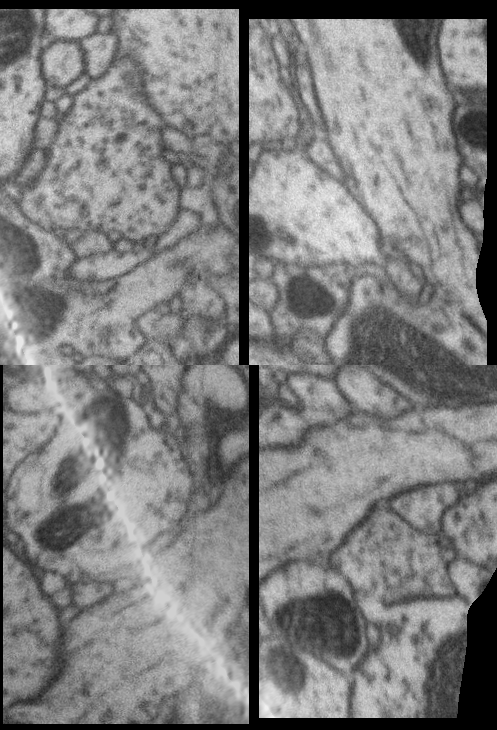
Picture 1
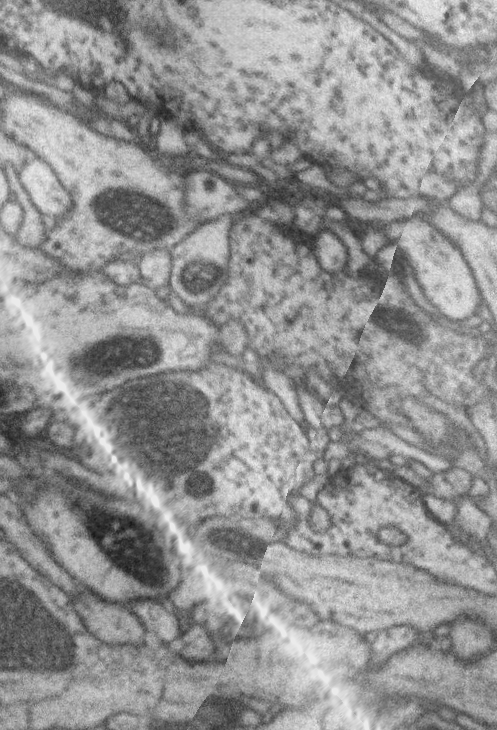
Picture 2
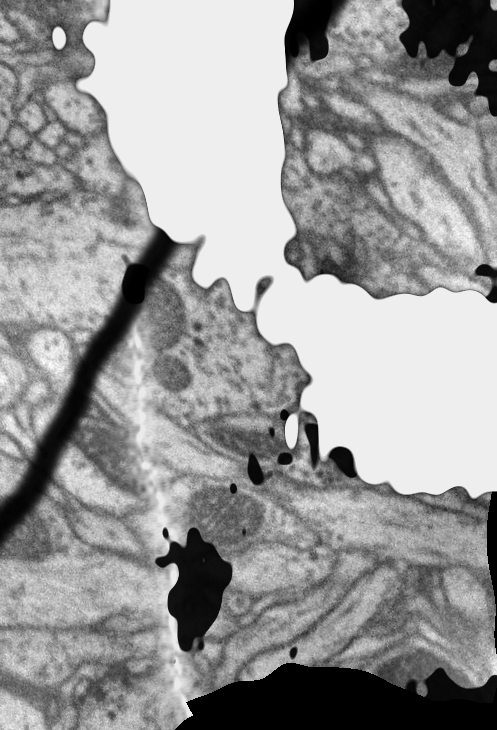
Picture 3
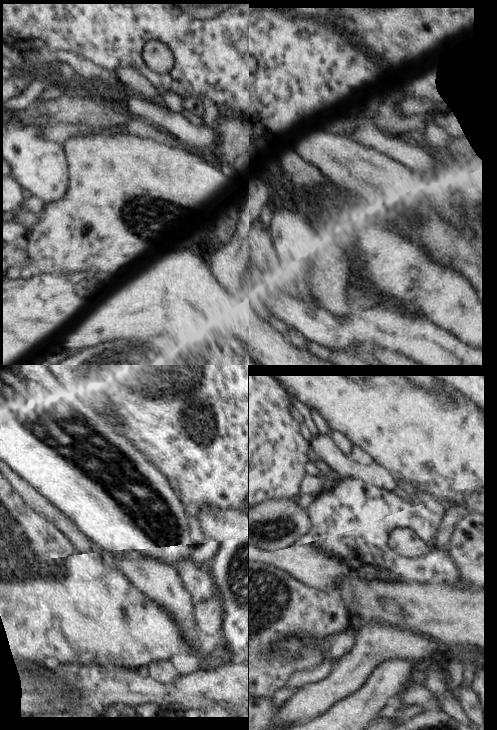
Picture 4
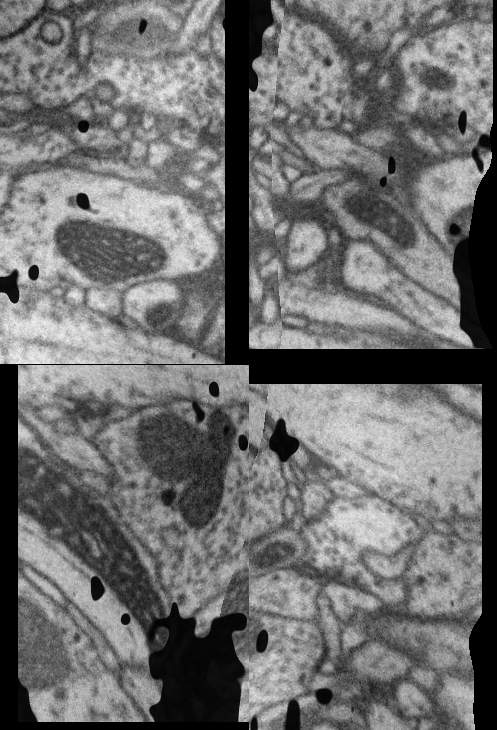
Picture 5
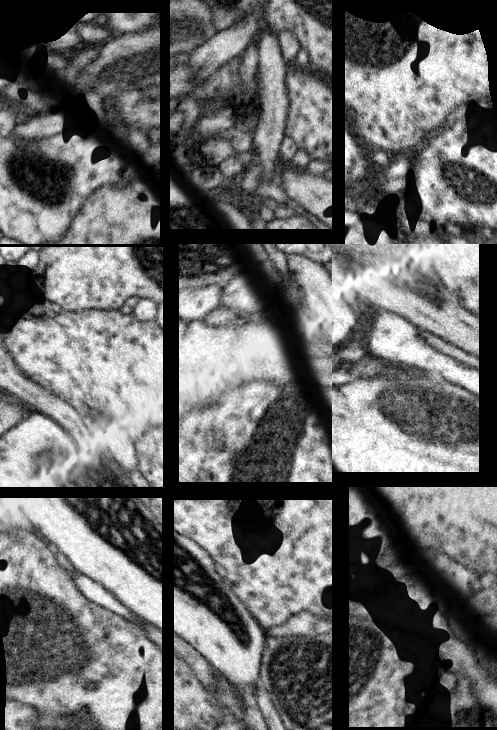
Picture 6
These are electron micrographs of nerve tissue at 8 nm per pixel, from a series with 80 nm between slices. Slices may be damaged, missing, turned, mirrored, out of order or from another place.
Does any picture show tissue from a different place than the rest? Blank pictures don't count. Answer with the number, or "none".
1

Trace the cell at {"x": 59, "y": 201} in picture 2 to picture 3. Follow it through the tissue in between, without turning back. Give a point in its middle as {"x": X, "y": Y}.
{"x": 72, "y": 102}

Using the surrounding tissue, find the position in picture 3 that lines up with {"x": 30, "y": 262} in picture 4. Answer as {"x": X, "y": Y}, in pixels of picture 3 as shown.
{"x": 60, "y": 178}

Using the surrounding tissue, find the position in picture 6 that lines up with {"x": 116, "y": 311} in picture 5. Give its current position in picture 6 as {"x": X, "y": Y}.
{"x": 211, "y": 307}

